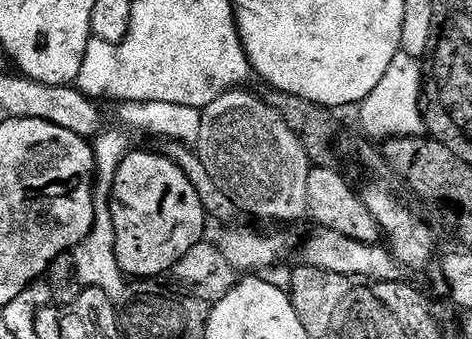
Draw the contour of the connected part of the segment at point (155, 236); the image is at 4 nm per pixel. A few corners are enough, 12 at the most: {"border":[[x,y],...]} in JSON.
{"border":[[132,150],[111,190],[117,261],[163,277],[209,223],[166,155]]}

